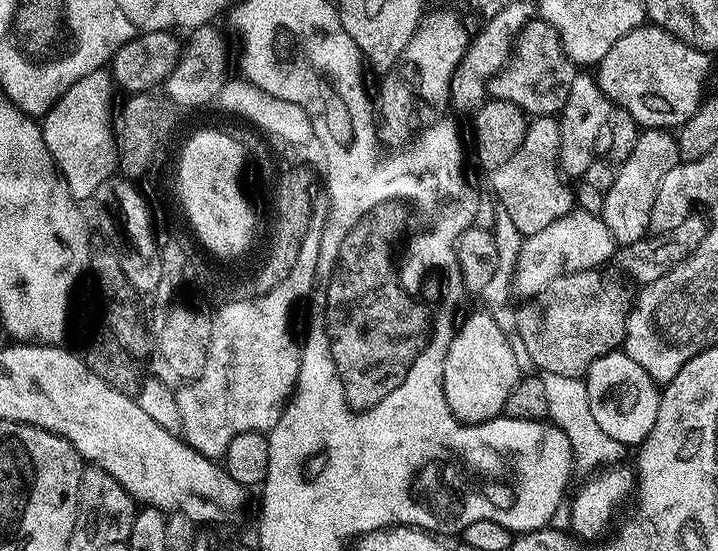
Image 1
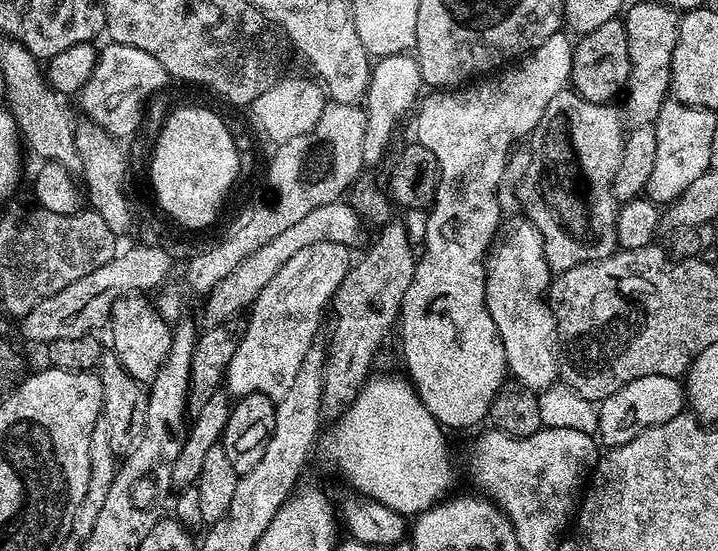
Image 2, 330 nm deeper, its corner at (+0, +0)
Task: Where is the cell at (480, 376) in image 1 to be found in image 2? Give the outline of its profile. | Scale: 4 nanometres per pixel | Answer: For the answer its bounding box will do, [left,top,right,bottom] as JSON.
[398,30,574,430]

